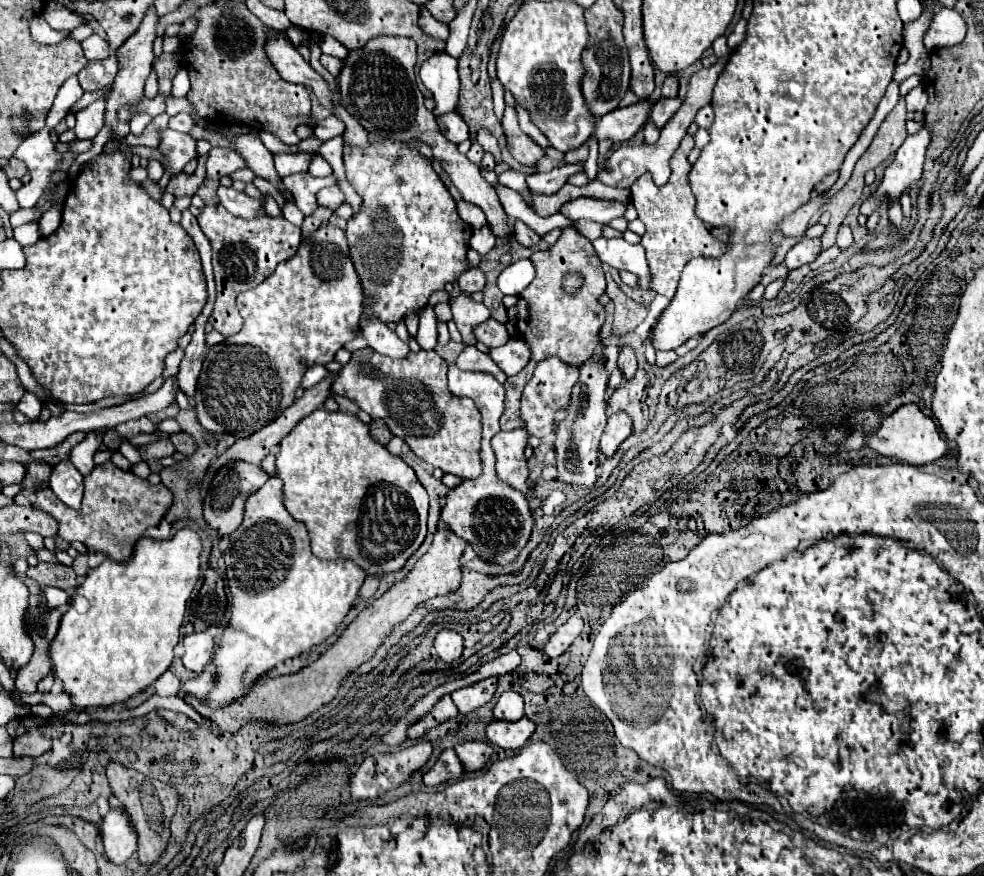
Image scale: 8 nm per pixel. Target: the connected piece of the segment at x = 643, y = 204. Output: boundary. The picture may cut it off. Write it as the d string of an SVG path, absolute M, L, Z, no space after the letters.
M684 136L678 150L670 158L672 176L670 176L670 182L666 186L662 186L662 188L654 186L652 178L648 178L648 174L644 174L630 188L632 190L632 204L638 210L638 218L646 226L646 232L642 236L642 246L646 248L646 258L648 258L650 272L652 272L652 290L658 294L664 294L668 298L674 296L680 272L688 260L692 260L696 256L718 258L726 252L724 250L726 244L716 240L708 232L704 222L698 220L694 214L694 196L690 192L688 180L686 180L686 176L690 172L688 152L692 148L694 148L692 136Z

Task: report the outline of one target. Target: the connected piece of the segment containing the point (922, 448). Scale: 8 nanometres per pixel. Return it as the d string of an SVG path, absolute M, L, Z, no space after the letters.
M904 404L892 416L888 416L882 422L880 430L872 438L868 438L860 432L854 432L854 434L848 436L848 440L842 446L826 446L826 448L820 450L820 454L836 454L838 450L860 450L864 444L868 444L878 454L898 458L900 462L906 462L906 464L912 464L912 466L924 466L928 462L934 462L940 456L944 456L946 450L948 450L948 444L940 436L940 432L936 430L936 424L932 422L932 418L922 414L916 404Z

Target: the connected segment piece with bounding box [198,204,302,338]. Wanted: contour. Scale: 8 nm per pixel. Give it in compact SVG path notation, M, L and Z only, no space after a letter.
M210 204L204 206L198 224L208 236L212 244L212 264L214 264L214 276L216 276L216 302L210 316L210 324L214 330L218 330L224 338L234 336L240 332L244 318L240 316L236 308L236 296L242 290L248 290L256 284L260 284L264 278L268 278L274 268L292 258L300 246L300 228L292 226L284 218L256 218L256 220L240 220L224 210L222 204Z

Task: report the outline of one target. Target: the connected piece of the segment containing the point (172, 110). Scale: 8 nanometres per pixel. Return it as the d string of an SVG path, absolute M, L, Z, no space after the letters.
M169 97L166 99L165 112L170 116L174 116L180 112L187 112L191 114L193 112L193 106L189 103L186 97L184 98Z

